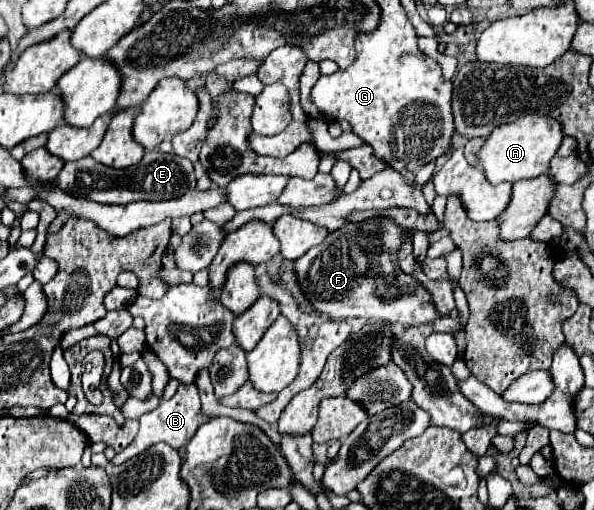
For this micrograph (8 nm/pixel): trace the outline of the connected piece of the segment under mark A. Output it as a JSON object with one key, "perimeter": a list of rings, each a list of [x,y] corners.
{"perimeter":[[[524,115],[516,119],[514,123],[496,127],[490,137],[486,137],[484,145],[476,153],[482,171],[488,179],[488,183],[498,185],[502,181],[514,183],[520,179],[532,179],[546,173],[546,167],[550,165],[550,159],[556,155],[564,135],[562,129],[558,129],[558,123],[554,119],[546,119],[540,115]]]}

